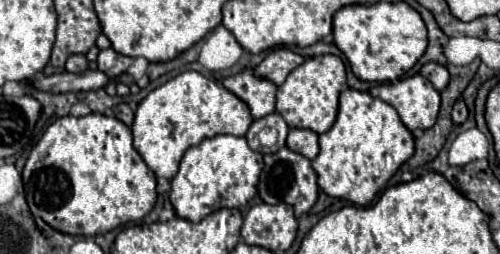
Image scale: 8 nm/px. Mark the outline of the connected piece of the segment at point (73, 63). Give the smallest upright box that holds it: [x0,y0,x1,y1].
[65,54,87,74]

